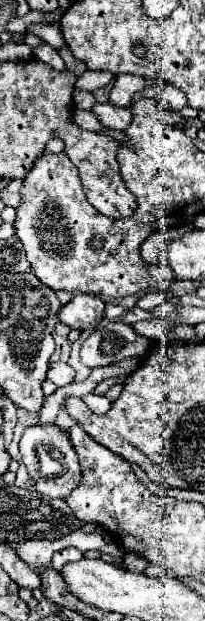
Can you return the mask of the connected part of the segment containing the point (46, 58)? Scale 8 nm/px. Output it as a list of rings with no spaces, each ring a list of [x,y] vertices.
[[[42,44],[32,49],[33,55],[45,62],[46,64],[50,65],[52,68],[58,71],[66,70],[66,65],[62,58],[59,56],[59,53],[56,49],[51,47],[49,44]]]

